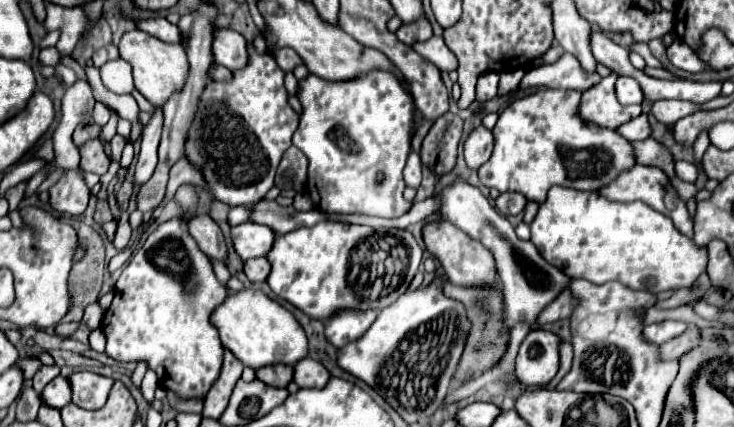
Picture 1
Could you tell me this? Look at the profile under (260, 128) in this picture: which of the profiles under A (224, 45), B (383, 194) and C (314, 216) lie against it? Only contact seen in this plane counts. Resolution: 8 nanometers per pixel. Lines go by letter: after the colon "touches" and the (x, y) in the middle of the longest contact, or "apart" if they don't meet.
A: touches (247, 60)
B: touches (296, 129)
C: touches (257, 201)

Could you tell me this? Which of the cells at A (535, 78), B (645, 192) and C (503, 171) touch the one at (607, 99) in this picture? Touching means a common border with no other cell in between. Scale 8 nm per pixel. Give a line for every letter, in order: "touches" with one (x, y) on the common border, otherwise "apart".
A: touches (591, 85)
B: apart
C: touches (589, 121)

